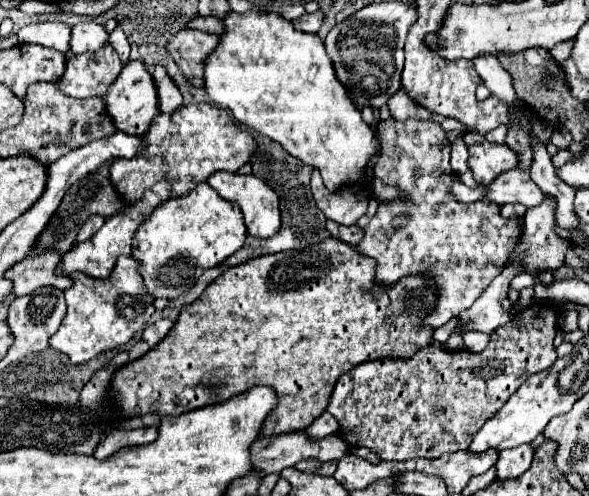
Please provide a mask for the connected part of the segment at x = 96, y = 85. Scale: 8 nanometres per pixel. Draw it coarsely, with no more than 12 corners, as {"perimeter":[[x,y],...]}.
{"perimeter":[[111,44],[71,56],[57,88],[103,96],[123,64]]}

